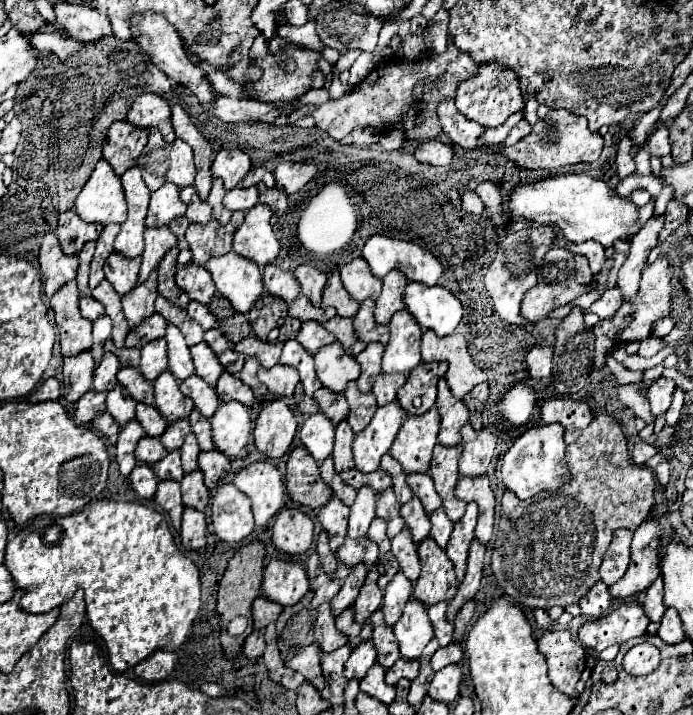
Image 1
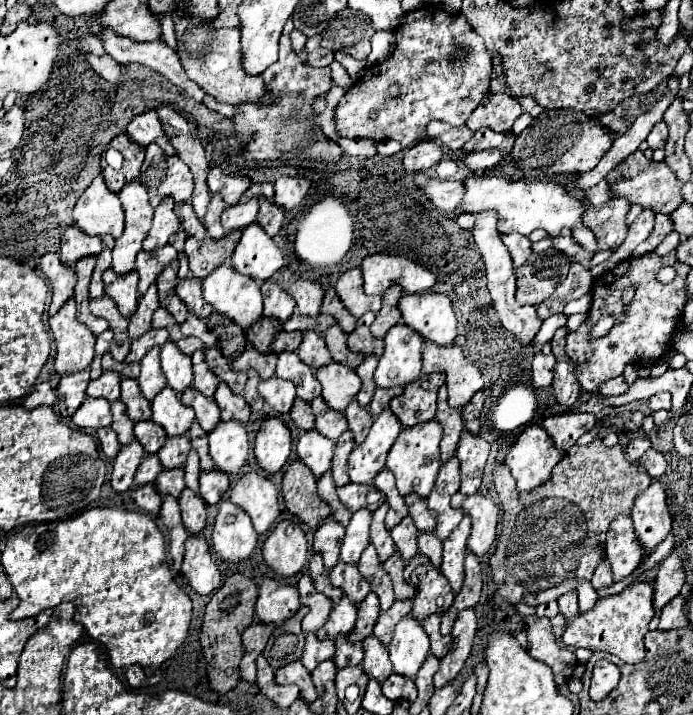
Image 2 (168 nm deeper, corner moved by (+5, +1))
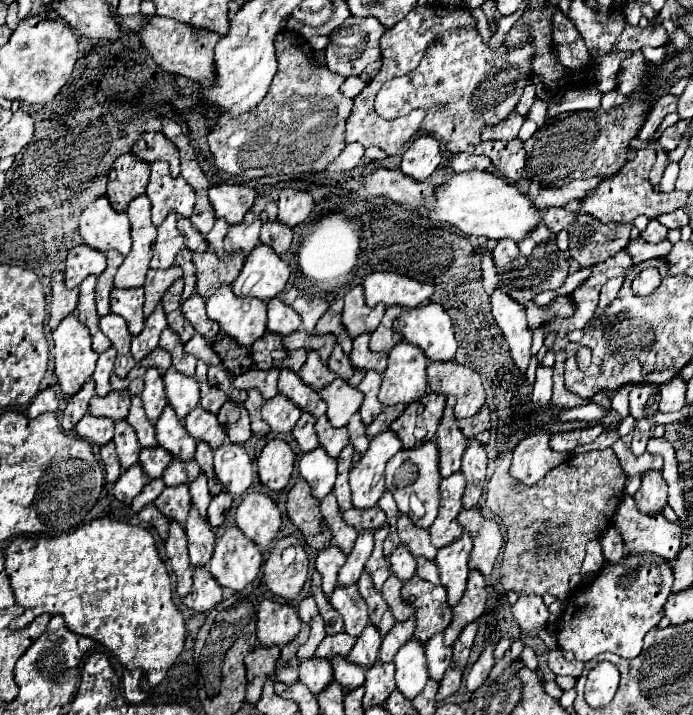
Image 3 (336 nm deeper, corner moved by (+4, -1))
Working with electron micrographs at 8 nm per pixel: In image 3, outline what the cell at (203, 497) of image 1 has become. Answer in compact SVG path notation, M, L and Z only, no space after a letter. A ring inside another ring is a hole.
M196 508L190 510L188 522L186 522L186 534L188 534L190 566L192 568L206 566L214 552L214 532L212 532L212 526L200 518Z

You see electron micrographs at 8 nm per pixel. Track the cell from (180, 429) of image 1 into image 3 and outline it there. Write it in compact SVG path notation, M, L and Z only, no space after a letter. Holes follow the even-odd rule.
M172 460L172 464L166 468L162 480L166 486L178 486L178 484L190 484L198 478L200 466L196 460L182 462L182 460Z

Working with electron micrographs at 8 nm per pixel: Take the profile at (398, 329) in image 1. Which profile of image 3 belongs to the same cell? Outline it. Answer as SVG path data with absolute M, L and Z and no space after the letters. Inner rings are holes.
M402 340L388 356L388 368L382 376L382 388L378 396L380 402L384 406L394 406L394 404L410 404L422 398L422 394L426 394L426 388L428 388L426 366L428 366L428 358L424 356L424 352L420 352L420 348L416 348L414 344L406 344Z

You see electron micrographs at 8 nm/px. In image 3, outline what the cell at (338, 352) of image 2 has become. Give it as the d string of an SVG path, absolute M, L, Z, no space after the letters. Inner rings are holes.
M336 344L334 352L332 352L330 360L328 360L328 368L330 368L338 378L342 378L344 382L348 382L350 386L358 386L358 384L362 382L362 378L364 378L364 372L352 368L348 356L342 352L342 348L338 348L338 344Z

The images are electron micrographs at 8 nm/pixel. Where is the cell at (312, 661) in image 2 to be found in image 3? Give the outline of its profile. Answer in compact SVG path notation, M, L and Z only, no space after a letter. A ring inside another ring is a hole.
M320 658L300 662L300 682L306 684L312 694L318 696L322 690L326 690L334 682L330 662Z

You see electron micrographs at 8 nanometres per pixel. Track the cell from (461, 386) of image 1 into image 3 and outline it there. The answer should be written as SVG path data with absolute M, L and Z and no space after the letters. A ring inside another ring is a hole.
M430 362L428 364L430 392L456 396L456 418L474 416L484 406L484 388L478 372L458 362Z

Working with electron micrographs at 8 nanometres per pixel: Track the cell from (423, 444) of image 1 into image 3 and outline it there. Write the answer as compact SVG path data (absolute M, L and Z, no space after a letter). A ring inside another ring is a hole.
M428 440L426 444L422 444L416 450L400 450L388 464L386 464L386 490L392 492L394 500L398 502L398 510L402 514L410 514L408 508L408 498L410 494L416 494L424 506L426 506L426 516L424 520L418 520L416 524L420 528L430 528L430 524L434 522L436 514L438 514L438 502L440 502L440 492L438 492L438 484L440 484L440 472L438 472L438 448L434 440Z

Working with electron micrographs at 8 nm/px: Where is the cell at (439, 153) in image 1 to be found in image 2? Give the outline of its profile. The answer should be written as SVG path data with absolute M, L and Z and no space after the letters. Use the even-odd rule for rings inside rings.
M423 140L417 142L413 148L407 150L405 158L403 158L403 166L405 170L427 170L431 166L435 166L443 156L443 150L439 144L431 142L431 140Z

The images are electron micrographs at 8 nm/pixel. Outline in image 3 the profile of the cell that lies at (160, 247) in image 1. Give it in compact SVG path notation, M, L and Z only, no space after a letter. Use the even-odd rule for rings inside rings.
M172 266L168 270L150 270L146 276L146 304L144 304L144 316L150 316L150 312L154 312L156 304L162 300L164 292L178 280L182 278L182 268L180 266Z

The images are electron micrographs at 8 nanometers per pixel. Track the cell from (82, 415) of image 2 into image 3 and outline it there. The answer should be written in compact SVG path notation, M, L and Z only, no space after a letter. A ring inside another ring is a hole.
M84 416L78 426L74 428L74 432L88 440L90 444L96 444L96 446L104 446L112 440L114 436L114 420L106 420L106 418L94 418L94 416Z

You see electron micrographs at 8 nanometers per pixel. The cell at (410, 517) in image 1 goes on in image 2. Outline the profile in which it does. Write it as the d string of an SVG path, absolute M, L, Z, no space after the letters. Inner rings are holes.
M409 514L391 530L391 536L395 540L399 554L405 560L411 560L417 554L417 528L413 526L413 520L409 518Z

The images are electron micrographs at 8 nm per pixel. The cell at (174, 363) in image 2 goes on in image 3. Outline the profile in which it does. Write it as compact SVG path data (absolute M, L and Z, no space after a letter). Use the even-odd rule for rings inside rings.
M174 366L166 372L164 376L164 386L166 386L166 398L168 406L174 408L178 420L182 422L190 410L194 410L200 402L200 392L198 392L198 382L190 376L182 376Z

